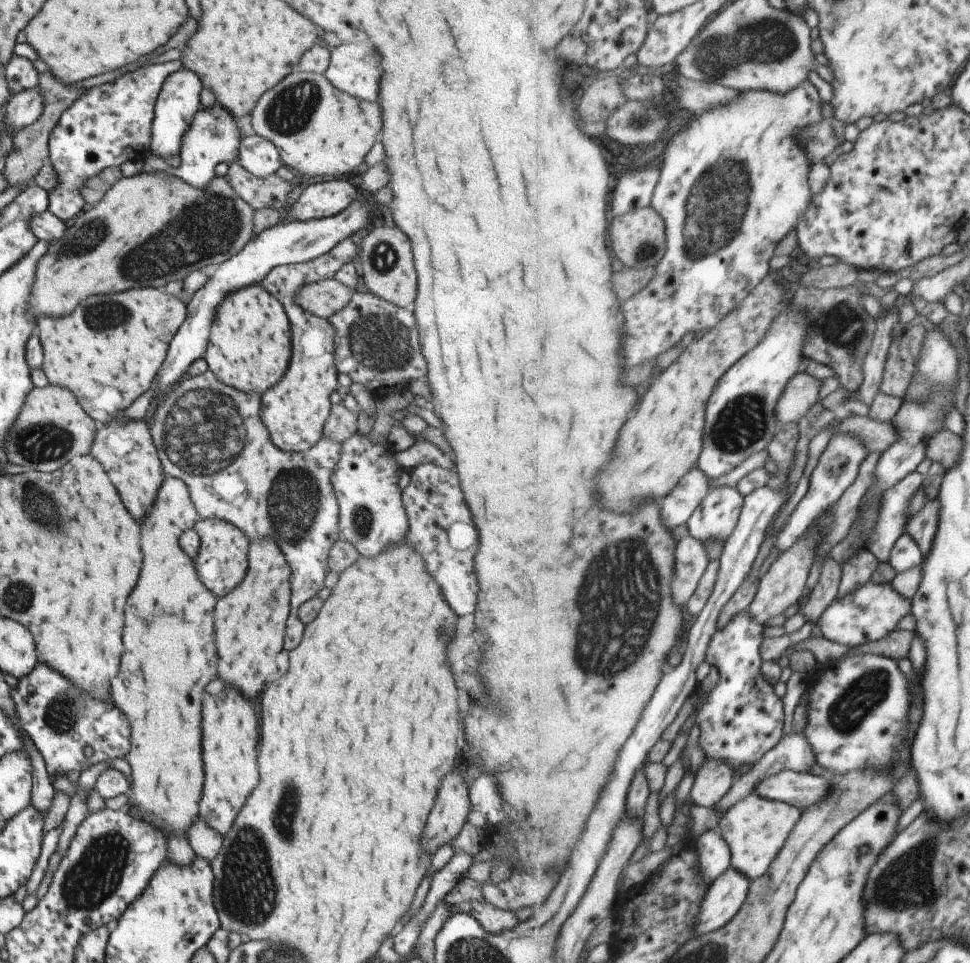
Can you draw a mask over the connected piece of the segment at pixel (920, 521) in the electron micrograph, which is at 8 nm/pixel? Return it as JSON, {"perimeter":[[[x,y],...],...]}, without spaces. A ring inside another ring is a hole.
{"perimeter":[[[939,500],[929,501],[924,509],[907,524],[907,532],[920,546],[924,558],[929,556],[933,548],[933,540],[939,528],[939,512],[941,512],[941,502]]]}

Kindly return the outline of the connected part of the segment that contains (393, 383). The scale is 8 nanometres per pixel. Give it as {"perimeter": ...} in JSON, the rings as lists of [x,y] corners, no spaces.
{"perimeter":[[[354,292],[339,312],[326,321],[334,328],[334,365],[352,382],[363,384],[376,397],[401,392],[409,380],[423,380],[425,362],[419,354],[417,328],[411,312],[371,293]]]}

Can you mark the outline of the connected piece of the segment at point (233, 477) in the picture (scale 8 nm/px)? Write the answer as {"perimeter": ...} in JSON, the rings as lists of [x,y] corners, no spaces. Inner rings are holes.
{"perimeter":[[[209,369],[198,375],[190,377],[186,375],[172,386],[169,394],[155,406],[148,431],[155,445],[164,476],[175,477],[185,484],[199,519],[223,519],[224,521],[233,523],[233,526],[241,530],[250,541],[267,537],[276,542],[278,549],[283,553],[284,559],[287,561],[290,568],[290,609],[288,614],[289,618],[287,618],[287,626],[285,626],[285,642],[283,642],[283,648],[289,652],[293,646],[299,644],[301,632],[303,632],[304,624],[301,624],[301,621],[297,618],[297,607],[306,600],[315,597],[317,590],[324,586],[324,578],[326,572],[329,571],[326,565],[327,555],[331,545],[338,539],[338,506],[333,496],[330,478],[333,467],[336,467],[337,459],[339,458],[340,443],[321,437],[313,446],[307,448],[307,450],[294,453],[282,451],[271,442],[267,429],[261,422],[260,394],[254,393],[253,391],[247,392],[237,390],[233,387],[224,385],[218,378],[215,378],[215,375]]]}

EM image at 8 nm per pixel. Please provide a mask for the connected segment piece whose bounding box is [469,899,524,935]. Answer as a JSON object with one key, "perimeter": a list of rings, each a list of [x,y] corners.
{"perimeter":[[[469,899],[469,901],[471,901],[469,914],[481,925],[483,930],[494,935],[509,930],[524,915],[523,913],[498,909],[475,899]]]}

